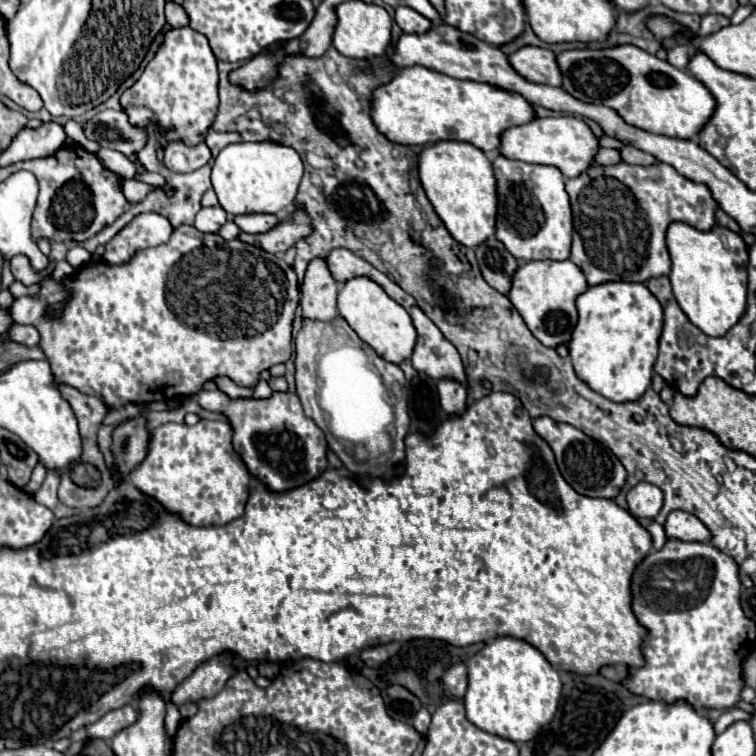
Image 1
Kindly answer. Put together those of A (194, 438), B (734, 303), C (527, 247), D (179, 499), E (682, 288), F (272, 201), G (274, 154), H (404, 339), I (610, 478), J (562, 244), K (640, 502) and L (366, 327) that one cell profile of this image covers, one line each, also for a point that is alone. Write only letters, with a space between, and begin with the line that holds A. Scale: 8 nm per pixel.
A D
B E
C J
F G
H L
I
K

